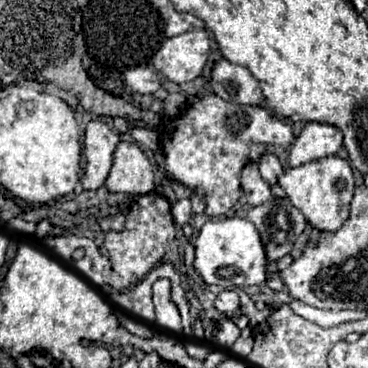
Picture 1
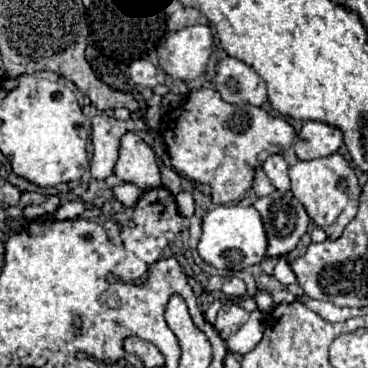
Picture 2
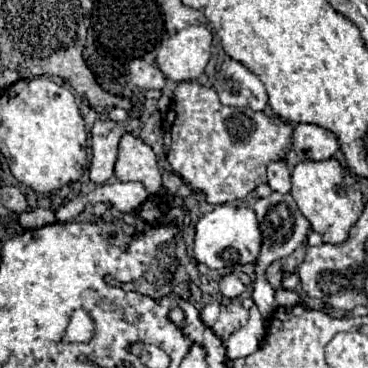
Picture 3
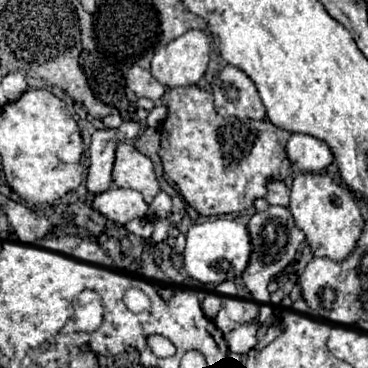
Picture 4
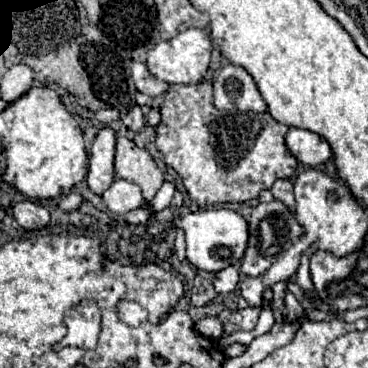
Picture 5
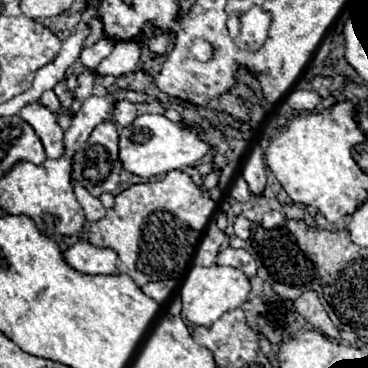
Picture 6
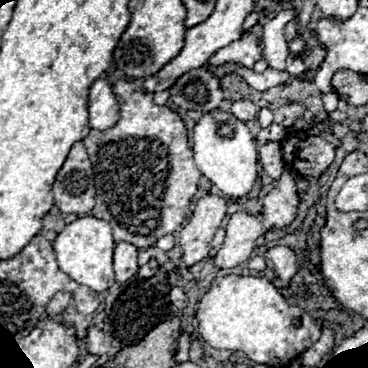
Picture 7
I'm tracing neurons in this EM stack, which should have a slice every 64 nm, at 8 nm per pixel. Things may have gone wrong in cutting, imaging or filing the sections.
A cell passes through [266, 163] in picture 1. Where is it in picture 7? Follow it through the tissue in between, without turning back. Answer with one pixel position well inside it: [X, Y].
[223, 27]

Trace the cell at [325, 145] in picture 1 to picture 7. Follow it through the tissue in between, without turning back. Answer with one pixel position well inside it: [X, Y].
[104, 112]

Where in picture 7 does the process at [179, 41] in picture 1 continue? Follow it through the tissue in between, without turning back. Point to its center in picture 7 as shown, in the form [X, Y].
[85, 249]

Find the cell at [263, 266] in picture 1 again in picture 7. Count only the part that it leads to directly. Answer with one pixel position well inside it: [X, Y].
[224, 148]

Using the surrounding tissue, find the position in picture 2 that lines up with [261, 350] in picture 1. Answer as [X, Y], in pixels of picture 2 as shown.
[268, 338]

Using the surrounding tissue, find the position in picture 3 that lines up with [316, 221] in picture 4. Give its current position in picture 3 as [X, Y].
[319, 212]

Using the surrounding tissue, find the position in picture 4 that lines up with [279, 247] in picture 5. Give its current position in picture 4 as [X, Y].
[276, 258]

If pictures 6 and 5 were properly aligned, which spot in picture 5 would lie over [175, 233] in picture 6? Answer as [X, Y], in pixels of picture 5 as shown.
[216, 148]

